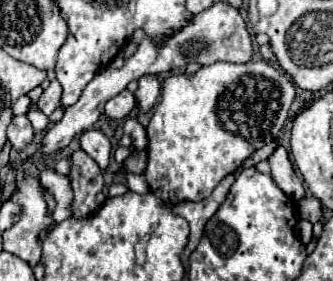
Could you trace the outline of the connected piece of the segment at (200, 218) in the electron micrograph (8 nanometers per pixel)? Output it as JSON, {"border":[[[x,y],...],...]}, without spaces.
{"border":[[[233,173],[227,175],[227,177],[215,187],[215,191],[213,191],[207,199],[203,199],[203,201],[197,201],[197,203],[177,203],[177,205],[173,205],[173,211],[177,211],[177,215],[181,215],[181,217],[189,223],[189,229],[191,229],[191,233],[189,233],[189,243],[187,243],[187,247],[185,247],[185,251],[183,251],[183,257],[185,257],[183,261],[187,261],[187,255],[191,255],[193,249],[197,247],[205,223],[207,223],[209,217],[217,211],[217,207],[221,205],[221,201],[225,199],[225,195],[227,195],[227,191],[229,191],[229,187],[231,187],[231,183],[233,183],[233,177],[235,177]]]}

